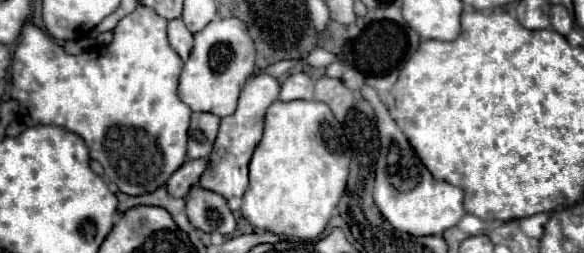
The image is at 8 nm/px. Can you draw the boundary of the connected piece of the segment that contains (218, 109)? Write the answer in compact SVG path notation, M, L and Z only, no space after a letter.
M215 18L195 34L195 46L179 78L179 98L193 112L209 112L219 118L231 116L237 108L241 86L255 70L255 44L239 18Z

